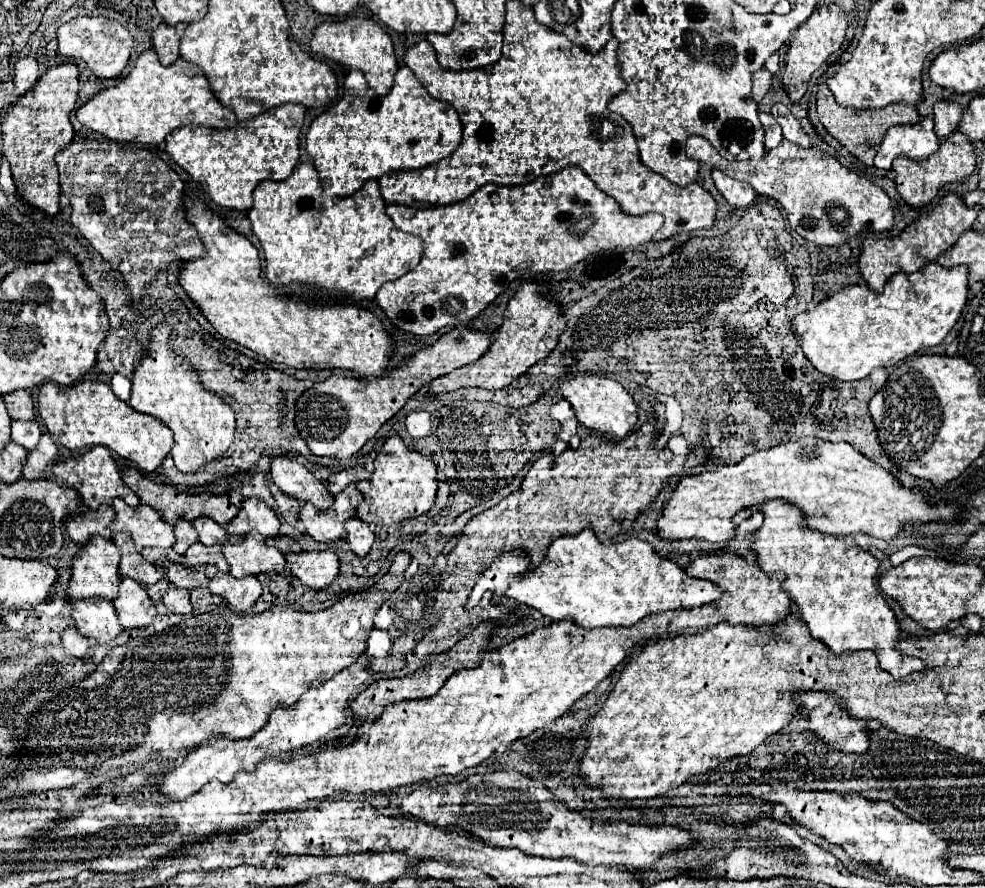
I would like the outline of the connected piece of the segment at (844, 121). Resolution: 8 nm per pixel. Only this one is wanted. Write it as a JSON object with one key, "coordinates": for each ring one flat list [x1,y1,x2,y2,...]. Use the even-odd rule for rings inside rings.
{"coordinates":[[822,83,818,87,816,99,818,99,818,103,816,103,818,105,818,119,826,127,826,131,866,165,874,163,874,155,876,155,876,151,880,147,880,141,882,141,882,135,886,133,888,127,914,123,914,121,920,119,916,107,912,107,912,105,888,105,884,109,850,109,850,107,842,107,842,105,836,103,836,99,834,99,834,95,828,89,826,83]]}

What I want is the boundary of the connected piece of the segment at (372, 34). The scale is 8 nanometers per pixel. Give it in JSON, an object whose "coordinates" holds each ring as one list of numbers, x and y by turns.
{"coordinates":[[348,17,344,21,326,21,314,29,314,37,310,41,312,53,328,57,340,65,356,67,364,71,368,85,378,93,386,95,394,85,394,75,398,71,398,63,394,57,394,47,390,35,372,19,366,17]]}

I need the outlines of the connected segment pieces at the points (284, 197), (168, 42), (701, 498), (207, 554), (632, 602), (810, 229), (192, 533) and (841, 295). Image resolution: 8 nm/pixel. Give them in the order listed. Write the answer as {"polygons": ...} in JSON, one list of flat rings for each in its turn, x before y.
{"polygons":[[[298,163,294,173,284,181,262,181,254,189,254,205,248,213,254,235,260,239,266,261,266,277,278,287,296,287,310,283,318,289,344,291,348,299,372,299,376,291,392,279,412,271,424,253,422,239,400,231,384,211,384,199,378,189,378,181,370,179,356,195,330,197,322,191,318,173,312,163]],[[160,23,154,29,152,43,154,43,154,49,156,49,158,59,160,59,162,65,172,65,180,57,178,47,180,47,182,31,184,31,184,23,178,23,174,27,170,27,166,23]],[[802,437,748,455,736,465,722,465,716,471,682,477,662,509,656,535,668,541,694,537,714,543,730,541,736,535,750,535,760,527,760,513,742,521,738,527,732,523,732,517,748,505,772,499,784,499,798,505,806,513,812,529,838,537,866,533,890,541,908,525,922,525,926,521,952,523,966,517,956,505,928,503,926,493,920,487,904,487,898,477,866,459,850,443]],[[196,543,188,549,188,555,186,555,186,561,184,565,215,565,224,572,229,572,229,565,224,559,222,554,222,547,216,545,216,547,206,547,202,543]],[[586,527,578,535,562,535,552,541,538,567,532,567,526,555,498,555,482,573,482,581,472,589,466,607,476,607,486,591,538,609,544,617,554,621,570,617,584,629,632,627,650,613,700,607,712,603,722,593,718,585,692,579,674,561,658,557,650,543,638,537,618,543,600,543,592,527]],[[690,135,686,141,686,155,700,163,718,167,732,179,750,183,760,195,776,199,786,213,790,229,816,245,842,245,860,233,888,231,894,223,890,197,882,187,852,173,836,157,830,157,816,147,802,149,796,143,782,139,776,149,764,151,758,161,730,163,722,159,704,137]],[[184,519,174,527,174,535,176,535,176,545,174,545,174,547,176,547,180,553,184,553,184,549,188,549,192,543,198,541,196,529,192,527,190,521,184,521]],[[936,261,928,263,924,271,894,273,884,285,882,293,876,293,868,285,850,285,836,295,824,299,814,311,804,311,792,319,792,333,800,343,806,359,822,373,840,381,858,381,868,377,876,367,892,367,898,361,918,353,920,349,940,345,948,331,956,325,962,309,968,301,968,267,958,265,944,269]]]}

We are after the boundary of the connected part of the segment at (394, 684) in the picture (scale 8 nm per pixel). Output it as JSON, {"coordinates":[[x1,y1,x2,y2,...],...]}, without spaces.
{"coordinates":[[492,621,481,623,468,637,460,639,450,651,432,657,432,665,422,667,422,669,414,671,412,675,406,675,402,679,374,681,368,689,364,689,352,701,352,711,354,711,356,719,360,719,362,723,372,723,372,719,376,719,382,713,384,705,390,705,390,703,396,703,396,701,406,701,406,699,426,699,426,697,432,697,444,685,444,681,448,681,448,677,452,673,456,673,460,669,474,669,474,667,478,667,480,665,480,659,482,659,482,653,486,651,488,639,492,635,492,629,494,629,494,623]]}

